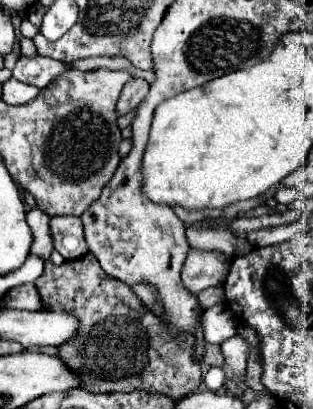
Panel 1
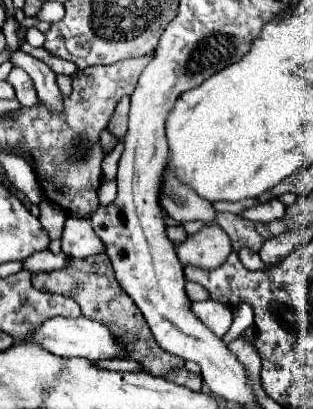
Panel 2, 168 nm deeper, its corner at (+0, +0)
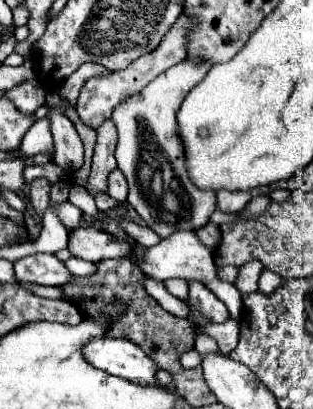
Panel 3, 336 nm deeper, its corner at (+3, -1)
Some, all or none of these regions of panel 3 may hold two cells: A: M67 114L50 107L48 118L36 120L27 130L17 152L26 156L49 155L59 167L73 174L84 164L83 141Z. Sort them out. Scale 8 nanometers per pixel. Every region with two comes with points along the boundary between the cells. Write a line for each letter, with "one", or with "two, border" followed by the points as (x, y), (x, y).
A: two, border (48, 117), (53, 139), (54, 159)

